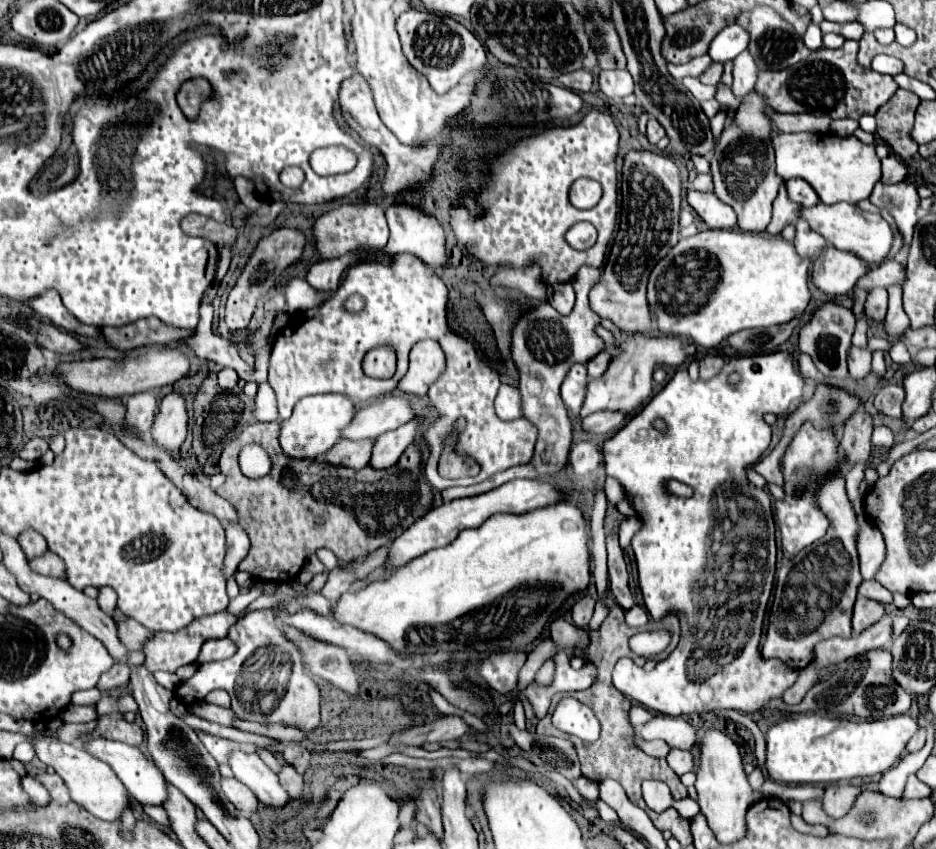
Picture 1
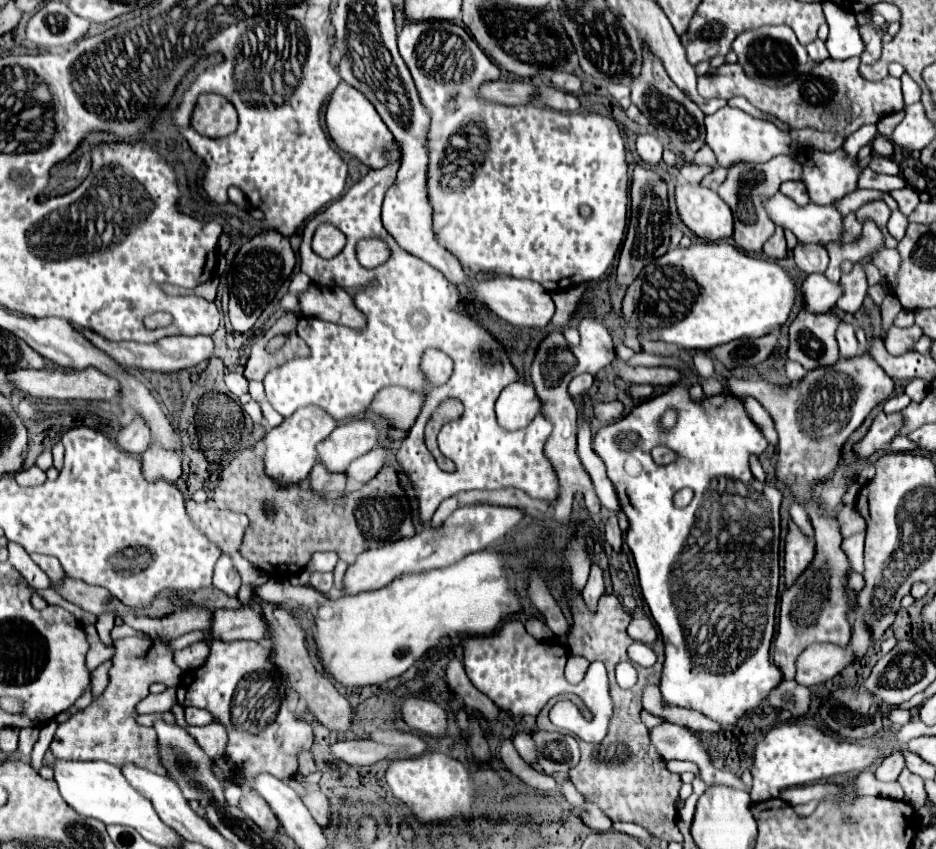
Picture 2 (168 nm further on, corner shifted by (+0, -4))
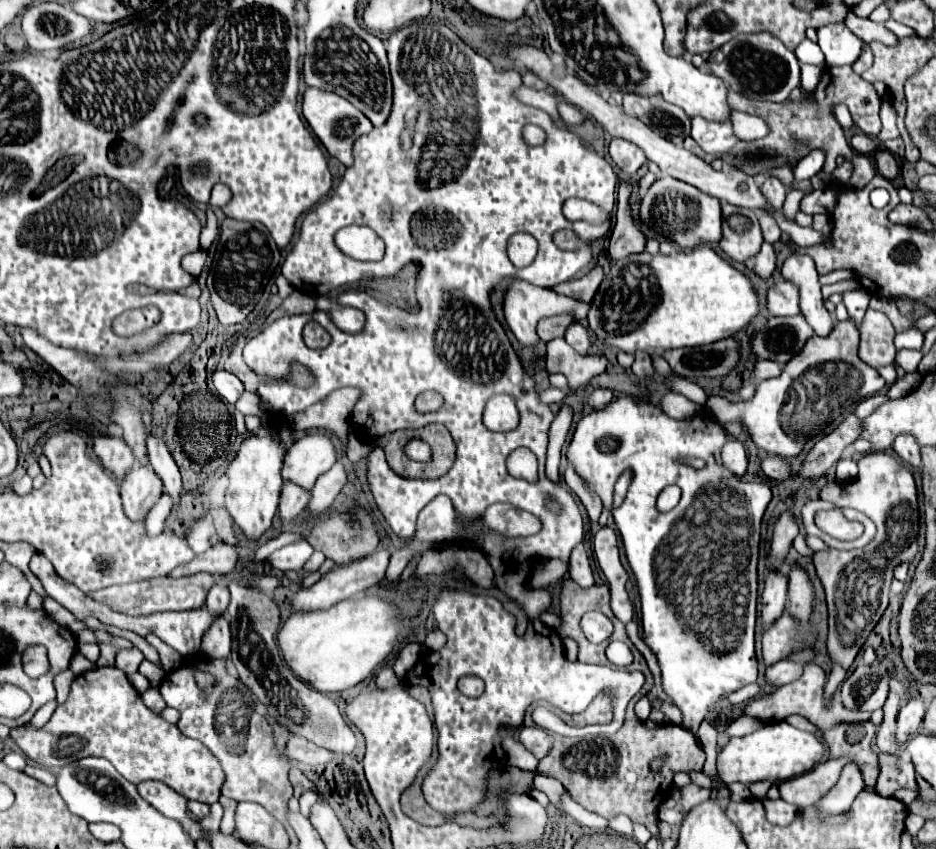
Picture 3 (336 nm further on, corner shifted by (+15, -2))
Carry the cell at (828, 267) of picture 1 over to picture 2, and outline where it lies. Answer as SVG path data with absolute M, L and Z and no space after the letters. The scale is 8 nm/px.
M810 274L802 284L802 298L804 310L810 312L828 312L836 306L842 288L840 284L830 282L824 274Z

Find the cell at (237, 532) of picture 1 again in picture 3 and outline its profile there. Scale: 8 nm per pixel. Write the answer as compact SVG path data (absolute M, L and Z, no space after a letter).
M215 580L213 588L207 594L205 606L209 610L213 610L213 616L217 616L217 614L223 614L225 612L227 604L229 604L229 590L225 588L225 584L221 580Z

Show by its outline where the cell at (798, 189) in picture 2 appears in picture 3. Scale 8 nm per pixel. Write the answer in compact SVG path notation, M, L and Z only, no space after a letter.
M769 176L769 178L761 184L761 192L769 198L769 202L773 202L773 206L783 208L783 202L785 202L785 196L787 196L787 188L783 186L781 180Z

